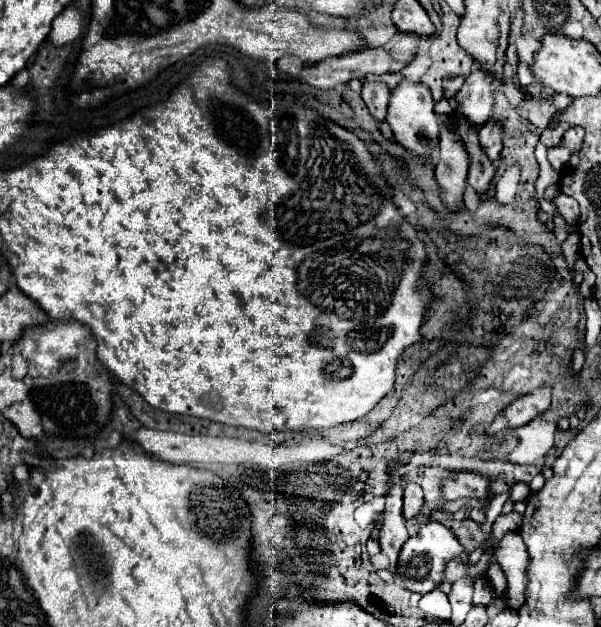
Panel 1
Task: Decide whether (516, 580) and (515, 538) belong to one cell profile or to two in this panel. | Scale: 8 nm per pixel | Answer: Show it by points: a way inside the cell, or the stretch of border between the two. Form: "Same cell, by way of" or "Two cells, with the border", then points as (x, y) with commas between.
Same cell, by way of (512, 559)

